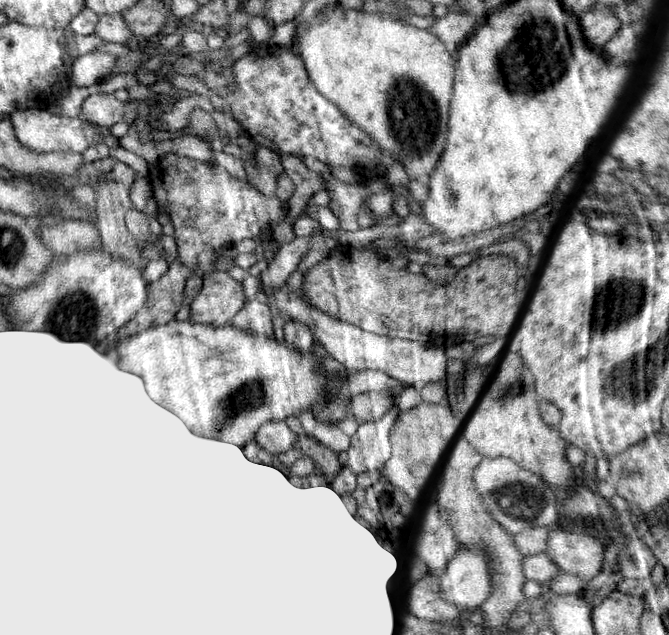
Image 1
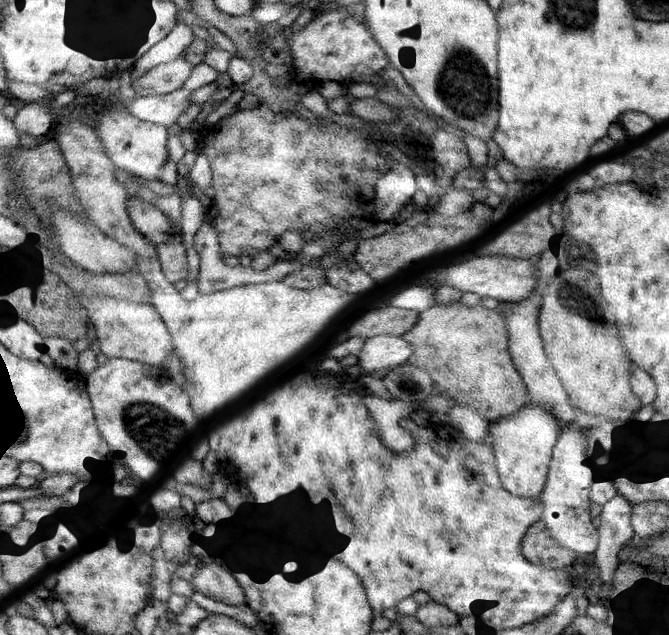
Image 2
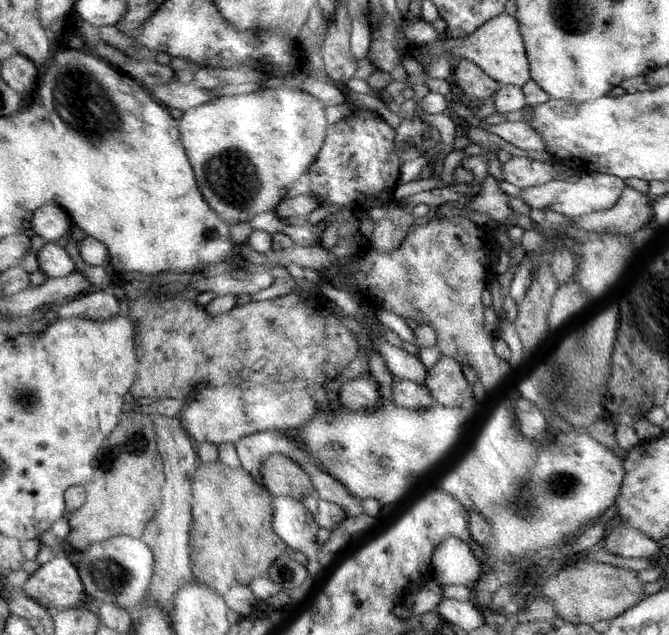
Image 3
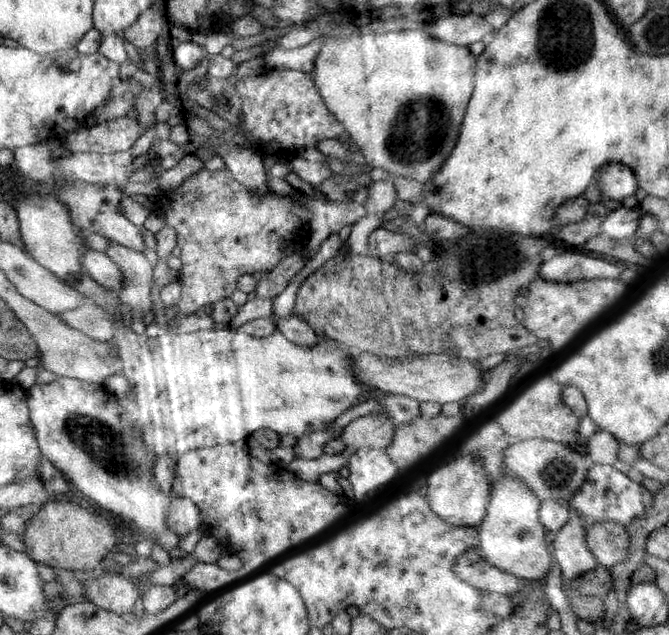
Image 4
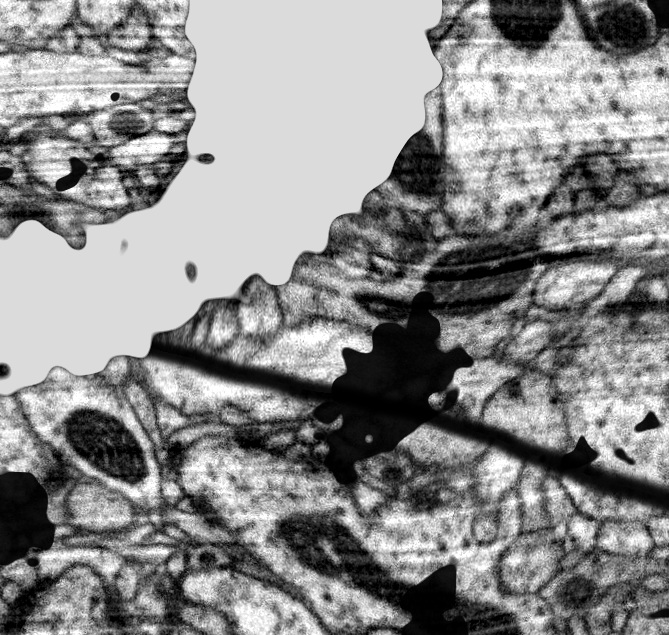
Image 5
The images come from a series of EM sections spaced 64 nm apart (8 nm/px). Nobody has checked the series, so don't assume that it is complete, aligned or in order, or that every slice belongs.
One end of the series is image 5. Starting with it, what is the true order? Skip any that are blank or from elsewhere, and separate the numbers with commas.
5, 2, 4, 3, 1

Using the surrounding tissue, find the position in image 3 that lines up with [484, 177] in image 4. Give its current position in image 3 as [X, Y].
[167, 223]

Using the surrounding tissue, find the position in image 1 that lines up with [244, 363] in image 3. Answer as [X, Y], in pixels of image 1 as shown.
[398, 320]

